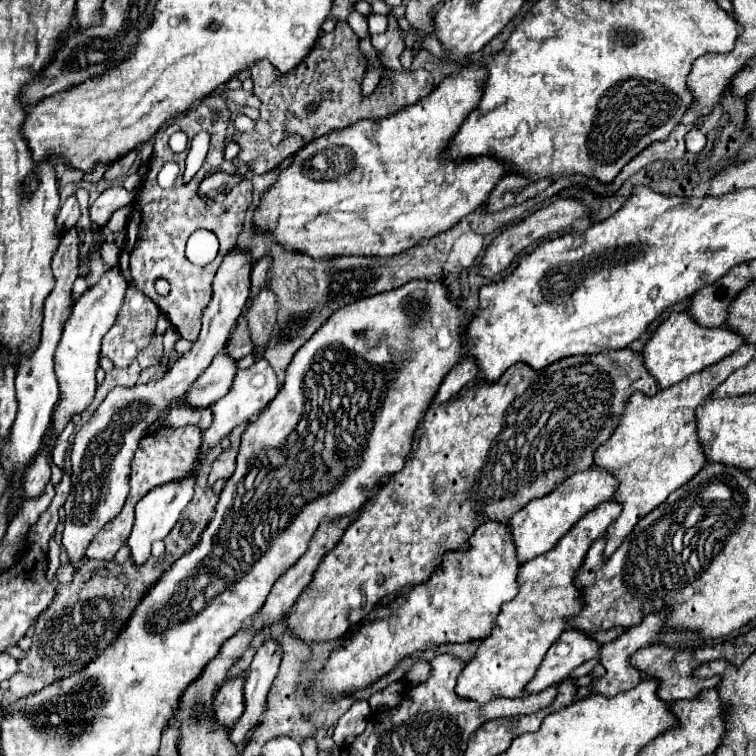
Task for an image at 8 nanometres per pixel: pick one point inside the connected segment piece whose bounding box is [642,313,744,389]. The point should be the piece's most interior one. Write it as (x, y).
(679, 347)

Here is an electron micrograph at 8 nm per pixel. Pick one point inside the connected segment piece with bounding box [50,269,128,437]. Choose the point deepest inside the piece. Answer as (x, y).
(76, 359)

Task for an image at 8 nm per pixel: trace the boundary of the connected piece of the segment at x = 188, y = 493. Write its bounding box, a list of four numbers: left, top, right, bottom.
[128,475,196,567]

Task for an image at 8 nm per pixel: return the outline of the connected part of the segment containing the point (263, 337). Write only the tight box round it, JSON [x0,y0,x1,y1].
[248,287,276,347]

